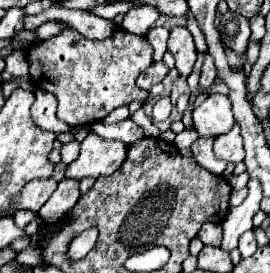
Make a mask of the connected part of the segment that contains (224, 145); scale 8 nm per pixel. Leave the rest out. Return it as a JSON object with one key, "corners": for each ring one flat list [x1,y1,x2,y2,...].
{"corners":[[236,122,236,126,234,126,230,132,218,136,216,142,214,142,214,152,216,152,216,156,222,156,222,160,234,162,234,164,236,164,236,162,242,162,242,156,244,156,242,148,244,148,244,146,242,146,242,136,240,136,238,122]]}

